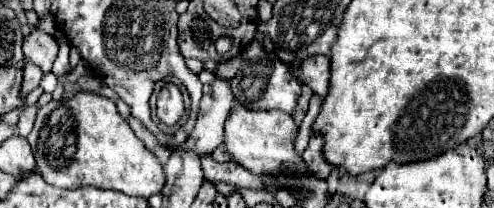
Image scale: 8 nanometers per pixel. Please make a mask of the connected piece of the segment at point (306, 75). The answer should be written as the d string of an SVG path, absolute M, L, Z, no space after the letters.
M318 55L302 61L298 79L300 83L306 83L320 97L326 97L330 85L330 57Z

